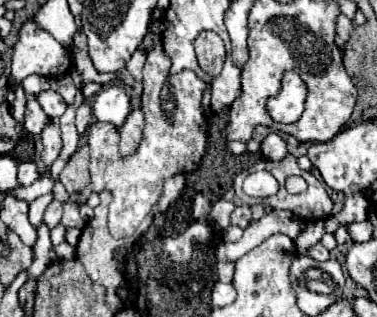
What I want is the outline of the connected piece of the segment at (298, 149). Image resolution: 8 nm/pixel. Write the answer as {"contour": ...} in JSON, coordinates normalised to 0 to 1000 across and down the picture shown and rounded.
{"contour":[[[748,420],[748,432],[751,438],[756,438],[764,470],[769,470],[769,483],[775,483],[775,489],[780,489],[782,495],[812,489],[817,479],[817,470],[830,454],[830,448],[822,448],[822,445],[812,451],[793,448],[772,426],[764,426],[756,420]]]}

